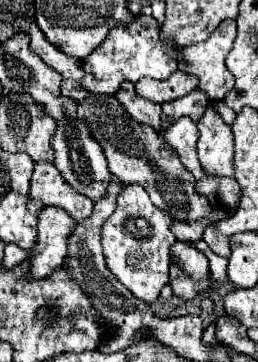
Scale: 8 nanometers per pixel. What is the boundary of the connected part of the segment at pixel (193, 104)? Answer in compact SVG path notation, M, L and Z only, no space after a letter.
M192 90L190 94L186 94L182 98L176 98L172 102L164 102L162 104L162 114L160 114L162 116L160 118L162 132L168 130L182 116L188 116L194 122L198 122L202 118L202 114L206 112L208 102L210 102L210 98L202 90Z

